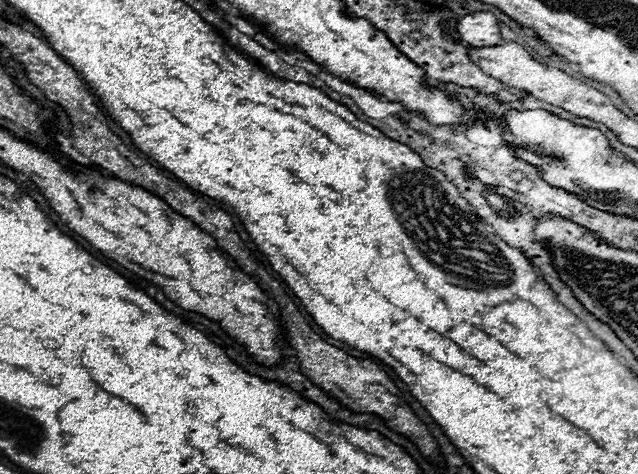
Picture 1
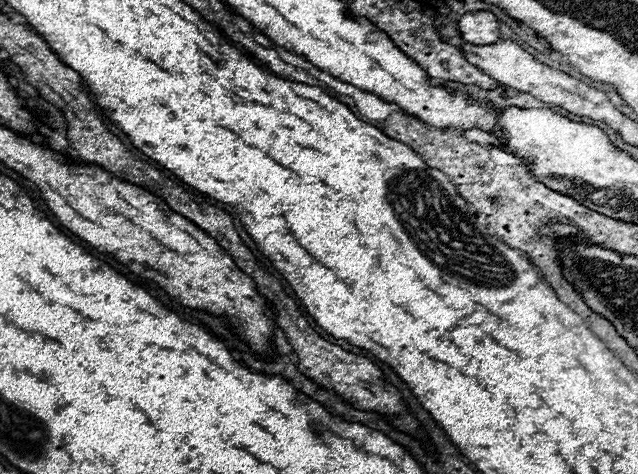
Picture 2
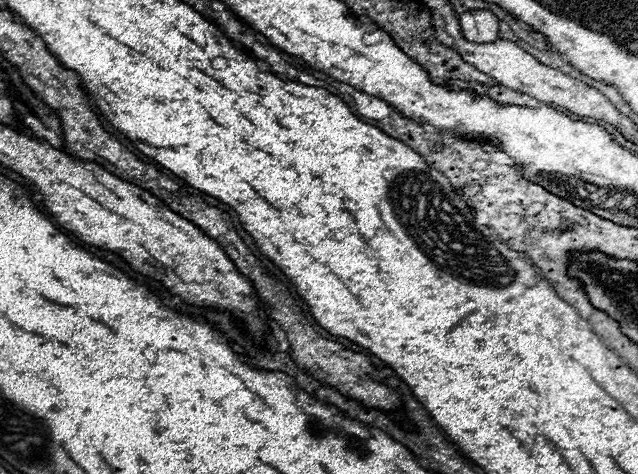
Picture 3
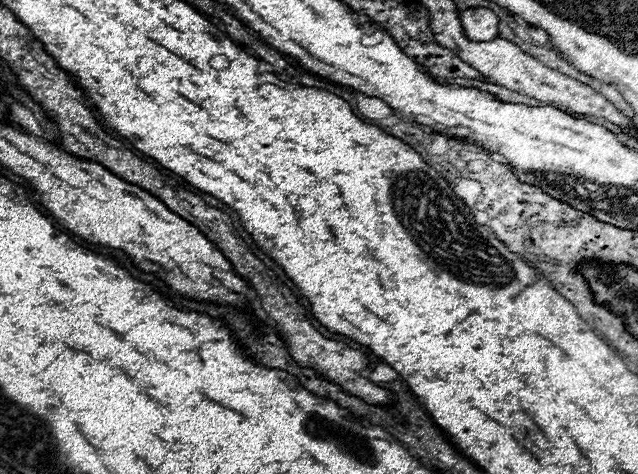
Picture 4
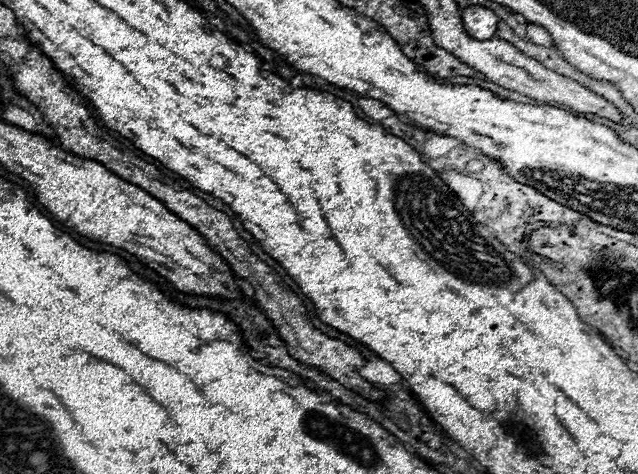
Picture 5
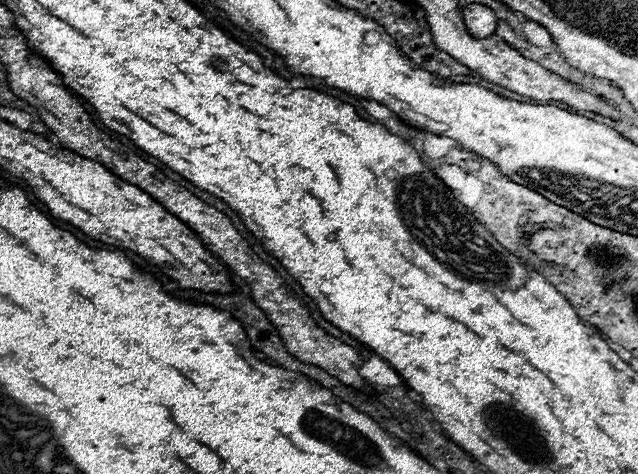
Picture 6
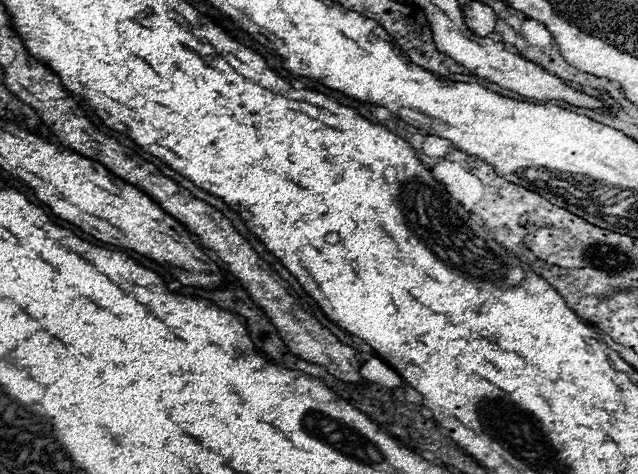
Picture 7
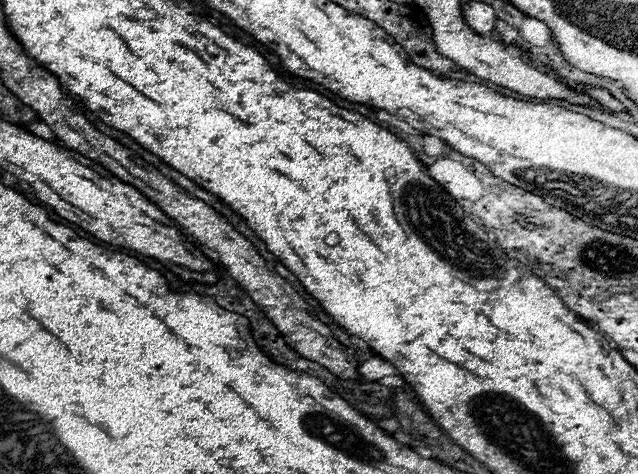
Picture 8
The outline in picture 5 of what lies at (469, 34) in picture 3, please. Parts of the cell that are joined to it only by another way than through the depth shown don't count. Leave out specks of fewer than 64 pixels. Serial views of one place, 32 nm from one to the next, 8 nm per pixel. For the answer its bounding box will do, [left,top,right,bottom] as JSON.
[462,6,498,40]

